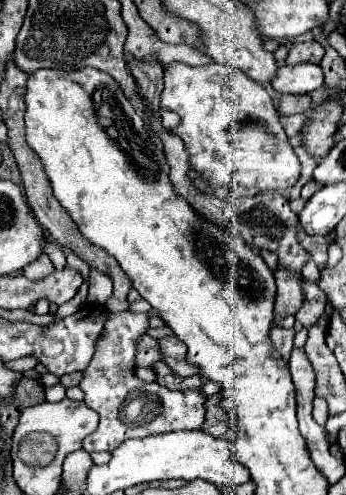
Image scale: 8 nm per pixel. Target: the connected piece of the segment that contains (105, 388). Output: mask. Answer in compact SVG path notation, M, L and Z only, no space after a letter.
M119 312L111 314L105 322L103 338L97 344L95 356L83 372L81 390L85 392L85 404L99 412L101 420L93 434L83 440L83 448L87 452L107 450L113 452L127 438L141 438L177 430L197 430L205 420L205 396L199 390L173 392L157 382L145 384L135 376L133 356L135 342L141 334L147 332L149 314L133 314Z

